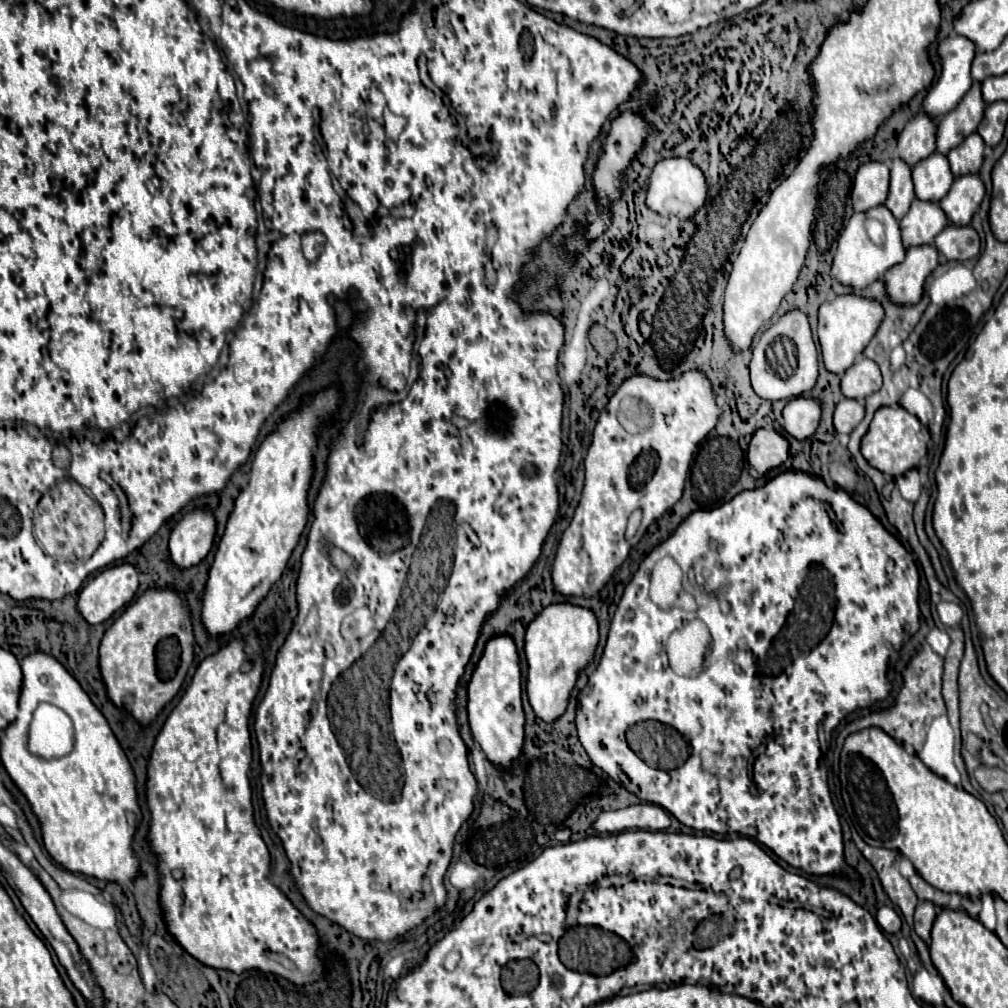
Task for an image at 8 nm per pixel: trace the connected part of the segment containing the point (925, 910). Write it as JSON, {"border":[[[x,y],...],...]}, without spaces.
{"border":[[[920,902],[918,908],[916,908],[916,914],[914,914],[914,930],[916,930],[916,934],[924,942],[930,942],[930,932],[932,932],[936,914],[938,914],[938,910],[936,910],[936,906],[932,902]]]}

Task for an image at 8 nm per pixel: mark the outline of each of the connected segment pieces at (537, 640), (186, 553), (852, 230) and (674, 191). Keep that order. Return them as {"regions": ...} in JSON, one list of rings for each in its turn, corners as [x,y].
{"regions":[[[[560,602],[548,604],[526,628],[524,652],[528,662],[526,692],[538,718],[552,722],[566,710],[568,694],[578,678],[578,670],[588,666],[598,644],[598,620],[590,608]]],[[[194,510],[186,514],[168,538],[168,560],[176,568],[192,568],[206,558],[212,548],[216,522],[210,512]]],[[[880,204],[878,208],[870,208],[866,212],[854,212],[848,220],[844,232],[838,238],[838,248],[832,262],[832,278],[860,290],[882,278],[884,272],[896,262],[902,262],[904,256],[906,246],[902,242],[900,222],[884,204]]],[[[666,158],[660,160],[650,176],[650,184],[648,184],[648,196],[646,196],[646,204],[650,210],[658,212],[658,214],[674,214],[678,218],[692,218],[696,216],[696,212],[704,206],[708,196],[708,182],[704,172],[688,158]]]]}

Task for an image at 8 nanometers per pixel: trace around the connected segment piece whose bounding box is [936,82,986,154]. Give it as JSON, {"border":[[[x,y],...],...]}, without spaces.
{"border":[[[974,82],[966,96],[960,100],[960,104],[954,110],[950,110],[944,118],[940,118],[936,132],[938,152],[946,154],[950,148],[958,146],[968,134],[976,132],[984,110],[986,102],[982,100],[982,84]]]}

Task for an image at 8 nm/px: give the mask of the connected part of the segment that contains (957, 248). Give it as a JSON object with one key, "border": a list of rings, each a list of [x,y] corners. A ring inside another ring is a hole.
{"border":[[[954,224],[946,226],[934,240],[934,246],[946,260],[970,260],[980,252],[980,236],[972,226],[954,228]]]}

